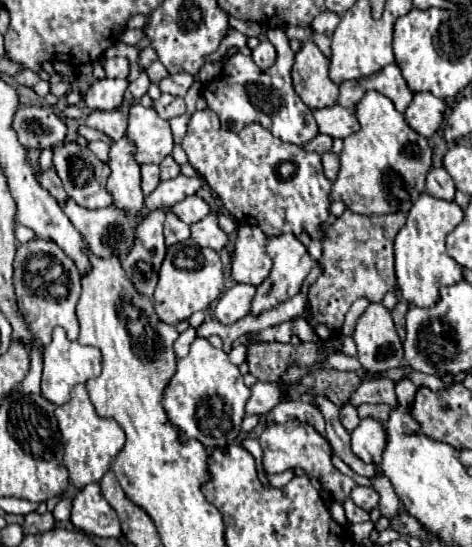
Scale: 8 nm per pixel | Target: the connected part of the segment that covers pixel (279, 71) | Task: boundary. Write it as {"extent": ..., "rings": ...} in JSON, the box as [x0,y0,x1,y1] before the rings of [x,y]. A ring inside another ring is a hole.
{"extent":[202,29,318,145],"rings":[[[270,29],[270,43],[276,47],[278,53],[278,59],[270,69],[260,69],[250,57],[236,53],[224,63],[218,79],[204,85],[202,97],[206,99],[208,107],[216,111],[216,115],[220,117],[220,125],[226,131],[242,131],[248,123],[260,123],[278,139],[294,145],[304,145],[318,133],[318,127],[312,111],[308,109],[308,105],[304,105],[304,101],[292,87],[290,69],[294,65],[294,51],[288,45],[286,29]]]}

